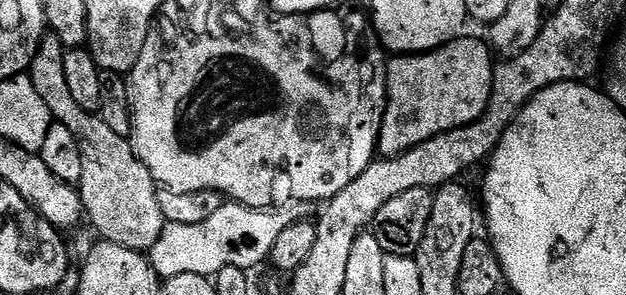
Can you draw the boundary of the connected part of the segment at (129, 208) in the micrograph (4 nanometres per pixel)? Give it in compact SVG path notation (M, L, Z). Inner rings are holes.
M54 35L44 36L43 41L39 44L37 55L31 60L29 76L33 87L37 87L37 95L41 95L41 99L45 99L45 107L49 107L52 118L58 124L69 127L69 131L73 131L79 144L83 166L77 188L79 198L83 201L86 220L88 222L91 220L92 227L100 233L98 236L104 241L140 251L150 250L152 243L165 224L159 206L157 182L151 177L151 172L147 170L145 163L139 161L139 156L135 153L135 146L128 138L117 135L103 122L102 117L85 111L85 107L81 107L75 102L73 94L69 91L69 82L65 80L64 52L65 47L61 43L61 39L57 39Z

